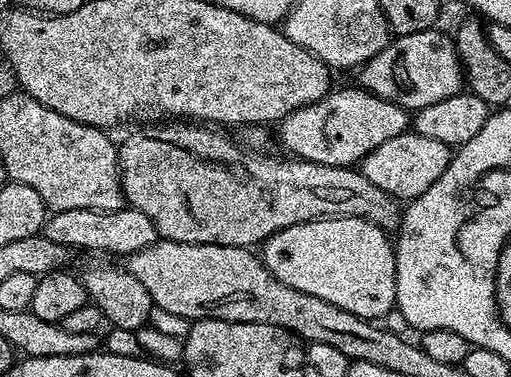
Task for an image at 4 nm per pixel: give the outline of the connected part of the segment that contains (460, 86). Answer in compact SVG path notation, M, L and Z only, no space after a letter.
M439 29L409 33L408 35L395 35L368 63L358 68L358 86L363 90L373 93L382 99L393 101L408 111L414 113L425 109L425 105L433 105L437 101L445 101L445 97L453 97L464 90L463 67L459 63L459 54L455 52L455 40L450 34L442 35Z

